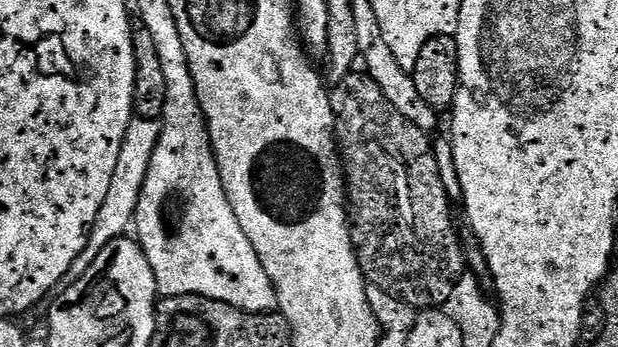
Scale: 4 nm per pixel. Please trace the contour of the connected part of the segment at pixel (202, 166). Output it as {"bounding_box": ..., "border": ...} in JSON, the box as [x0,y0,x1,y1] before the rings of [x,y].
{"bounding_box":[139,64,275,313],"border":[[[189,64],[185,70],[165,72],[167,99],[161,119],[163,131],[148,168],[146,185],[153,201],[163,202],[177,192],[183,202],[179,230],[169,236],[163,228],[151,226],[139,236],[157,280],[162,297],[197,295],[217,299],[239,310],[264,313],[275,302],[275,292],[259,262],[253,244],[245,236],[221,180],[207,120],[195,91]]]}

